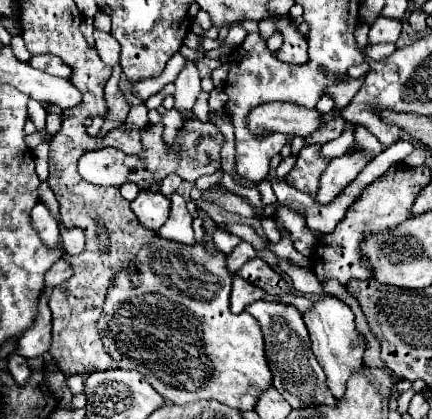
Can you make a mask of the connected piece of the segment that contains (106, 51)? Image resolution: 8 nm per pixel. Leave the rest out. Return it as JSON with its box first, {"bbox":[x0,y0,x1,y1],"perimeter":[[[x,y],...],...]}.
{"bbox":[94,31,120,67],"perimeter":[[[94,31],[94,41],[96,41],[98,55],[102,55],[102,61],[108,67],[114,67],[118,63],[118,55],[120,55],[120,47],[118,47],[118,41],[114,39],[114,35],[104,33],[104,31]]]}

